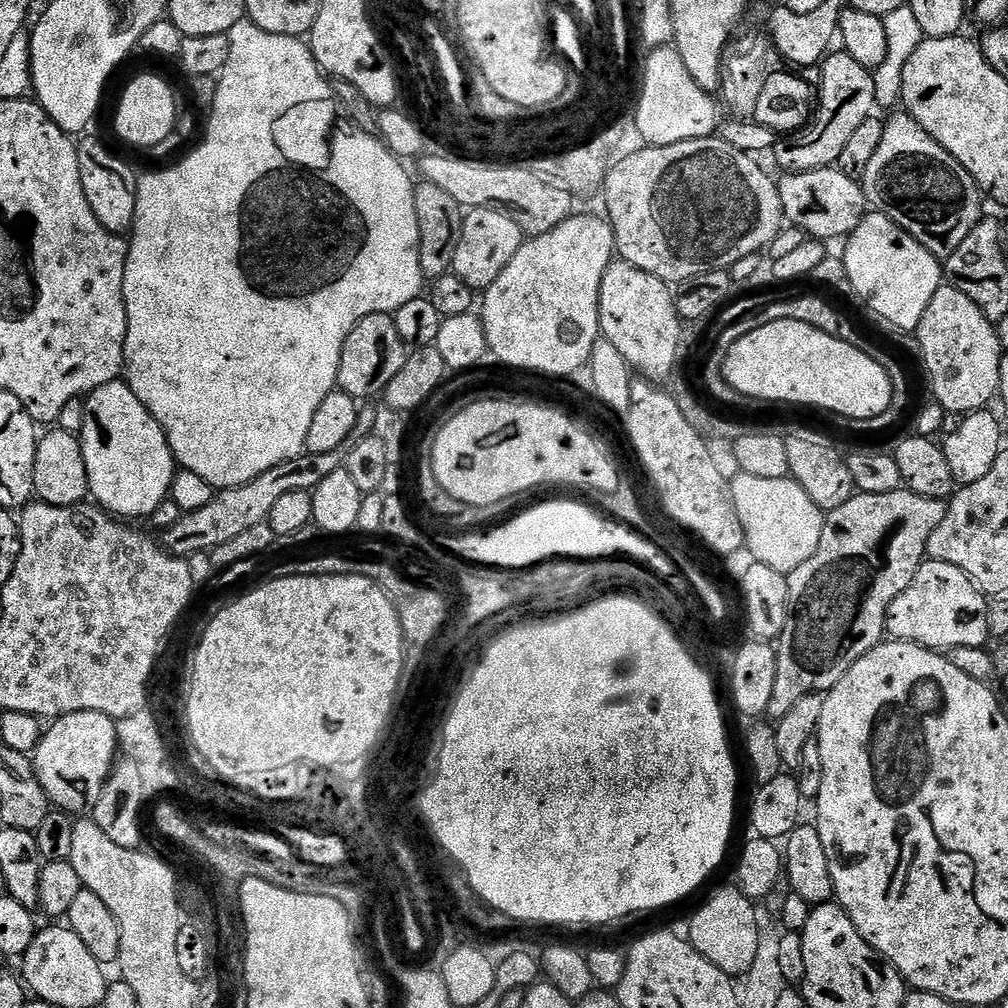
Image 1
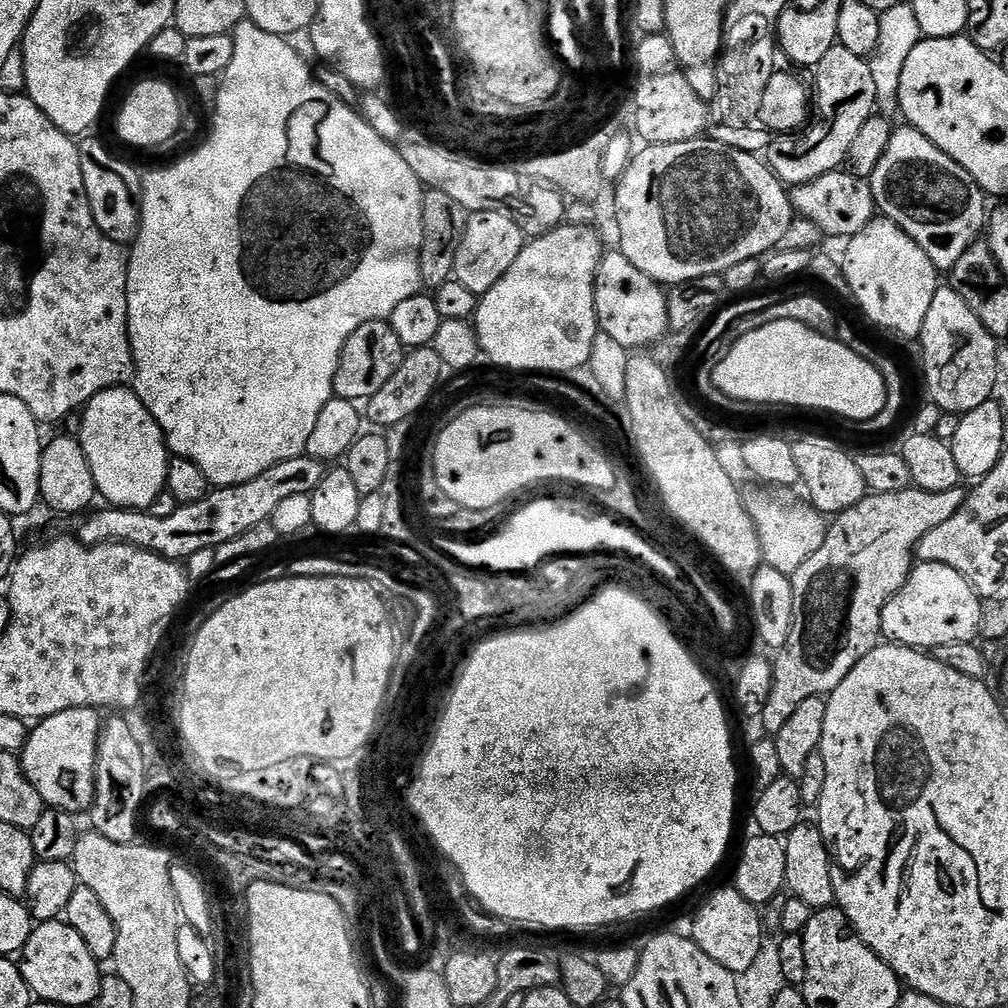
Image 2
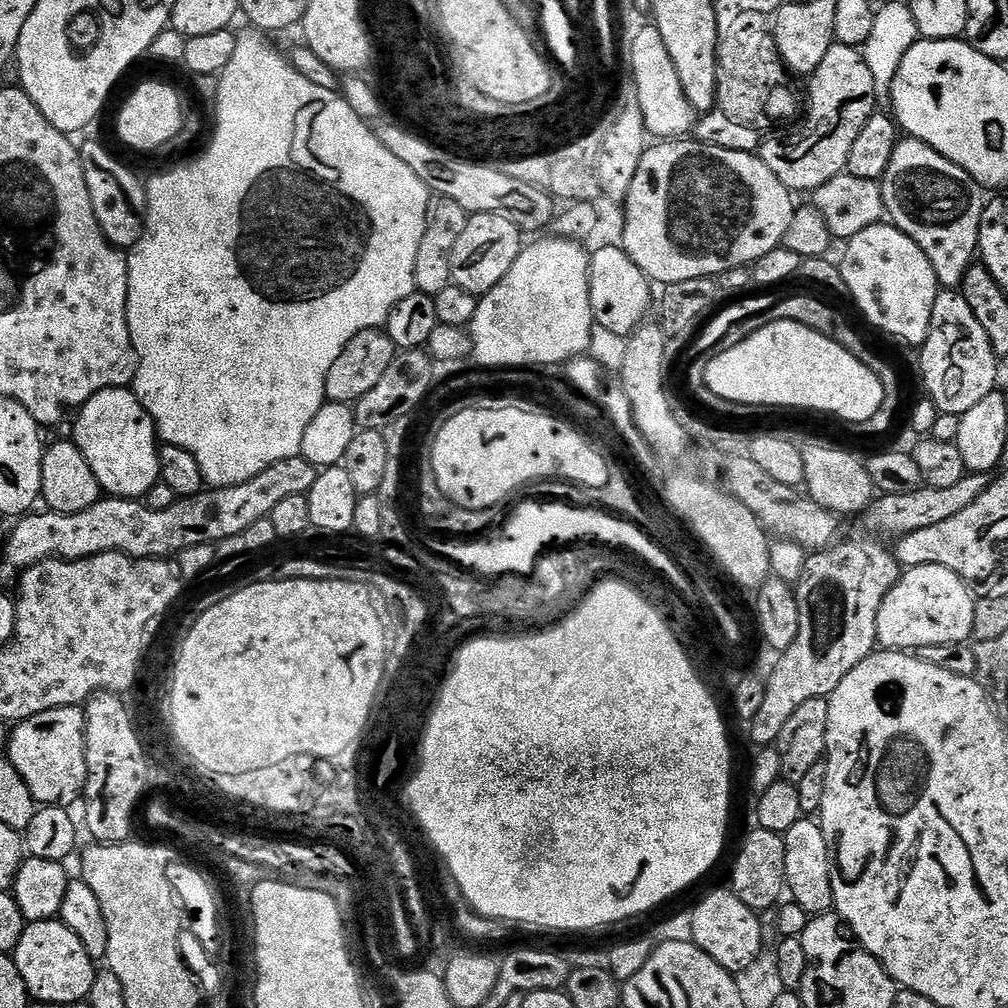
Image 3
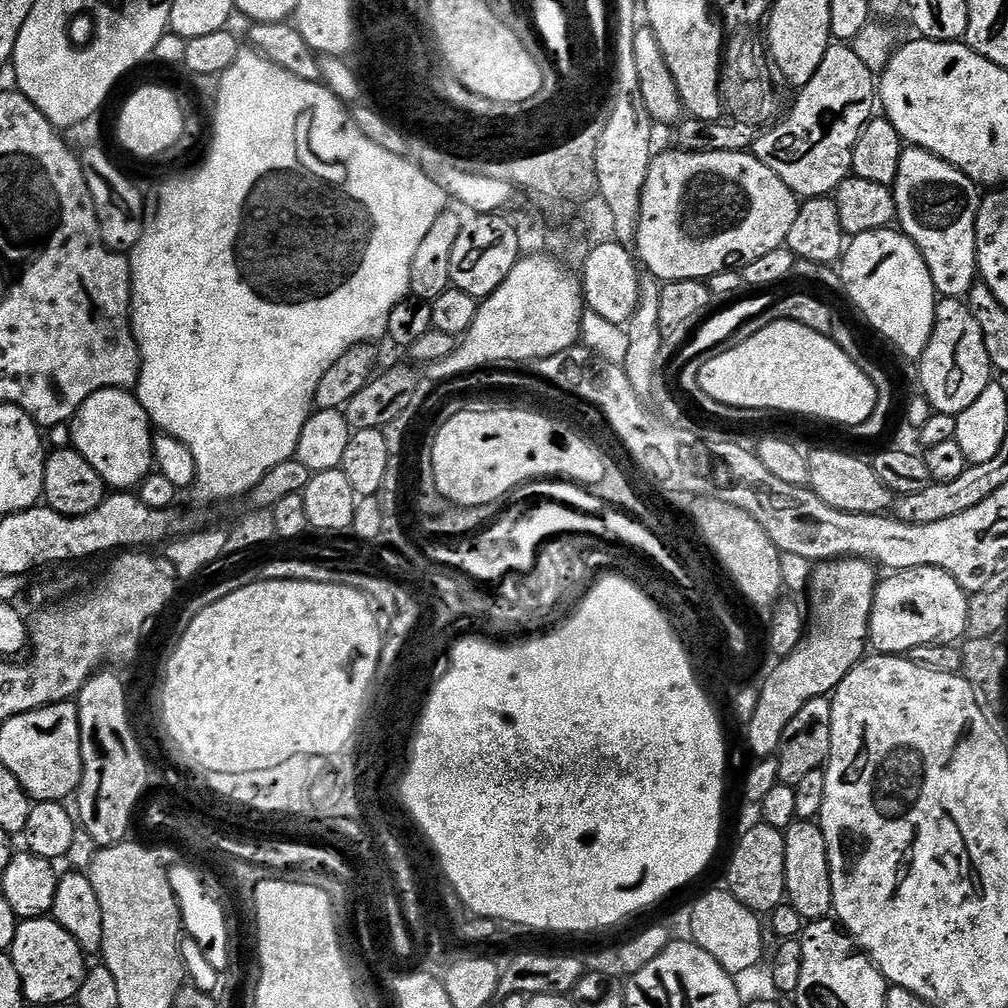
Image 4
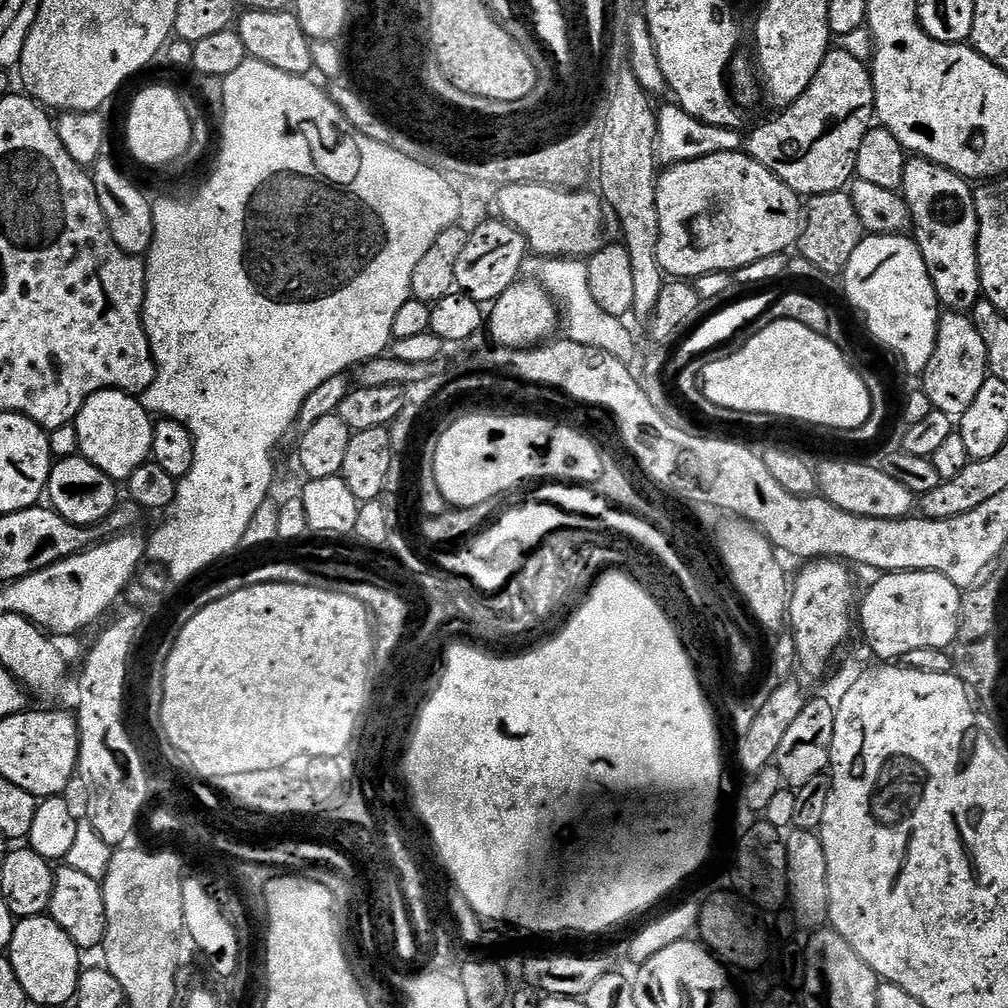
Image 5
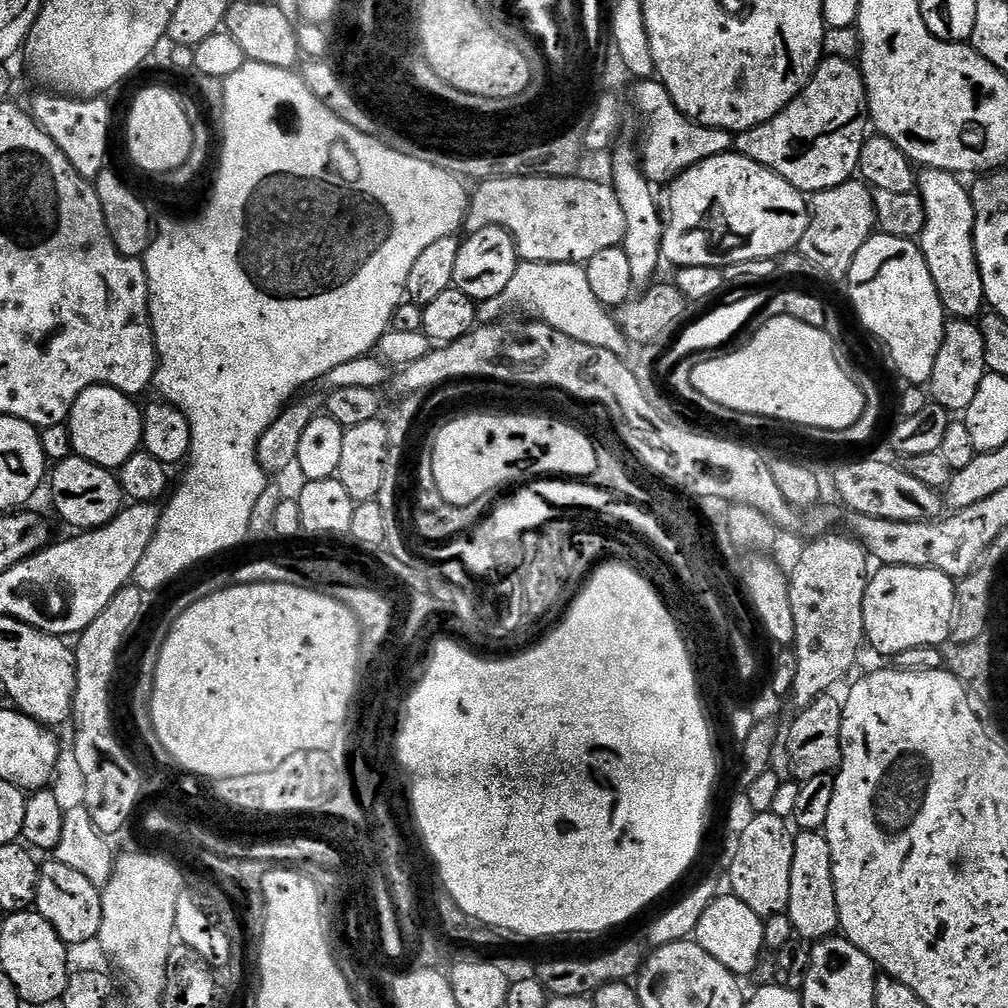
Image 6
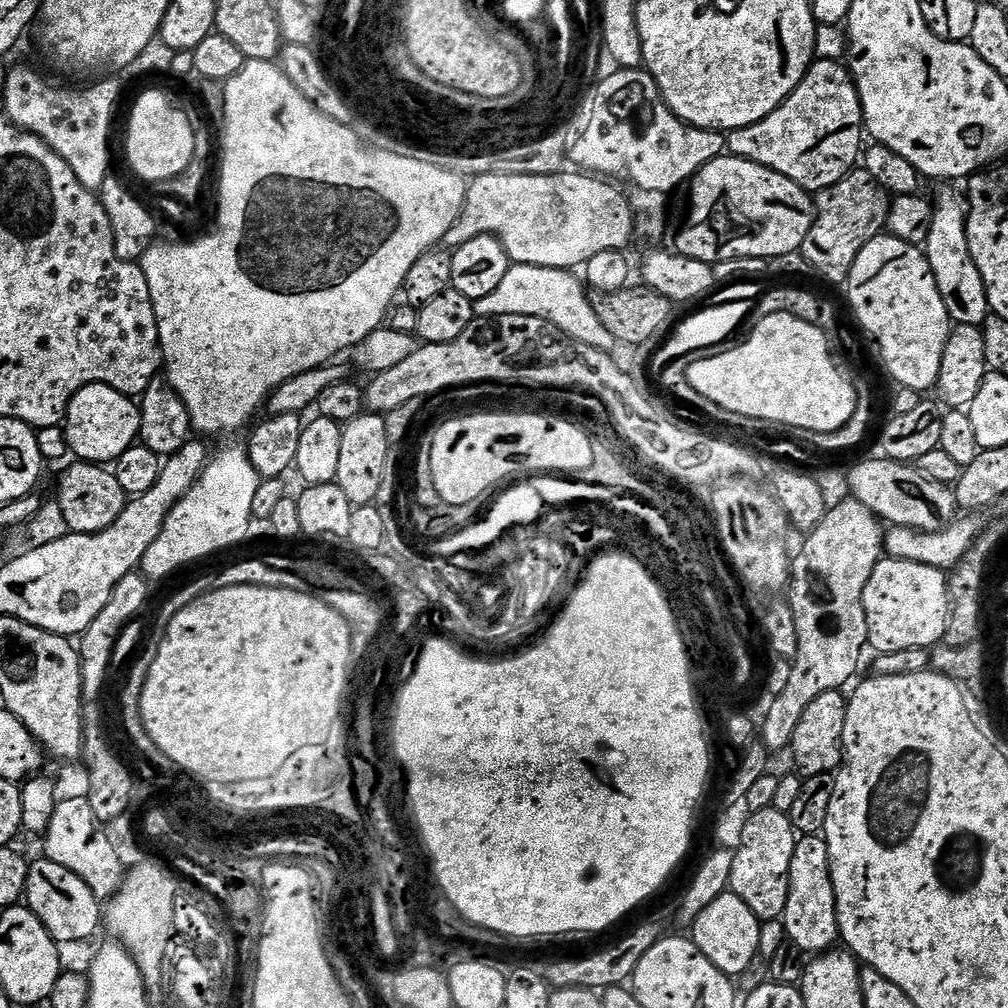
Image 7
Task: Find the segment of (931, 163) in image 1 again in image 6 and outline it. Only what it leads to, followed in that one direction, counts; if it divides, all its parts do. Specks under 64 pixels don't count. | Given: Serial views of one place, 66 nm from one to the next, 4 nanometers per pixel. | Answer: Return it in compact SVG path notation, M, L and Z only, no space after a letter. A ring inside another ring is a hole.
M924 168L918 176L918 195L926 210L924 229L920 231L920 252L930 266L930 278L938 290L945 313L957 320L975 321L985 311L982 274L974 246L974 206L971 191L959 175L940 168Z

